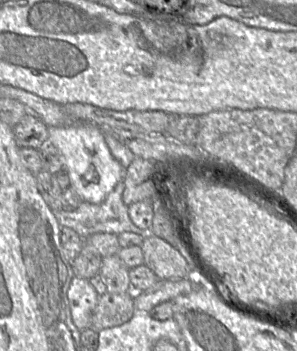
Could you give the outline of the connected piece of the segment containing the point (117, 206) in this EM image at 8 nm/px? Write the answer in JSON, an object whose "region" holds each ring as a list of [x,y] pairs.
{"region":[[[120,181],[102,203],[81,202],[75,210],[53,210],[53,213],[62,228],[71,228],[83,238],[95,233],[122,232],[134,232],[143,238],[153,236],[131,221],[128,206],[122,200],[123,190],[124,182]]]}

